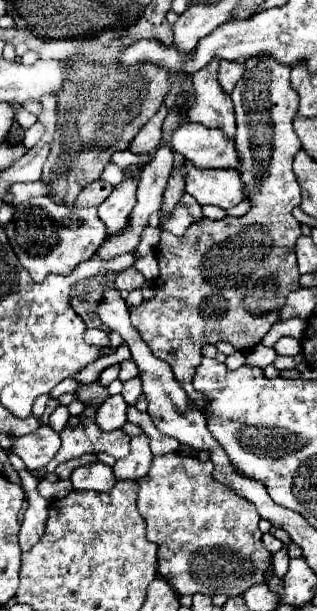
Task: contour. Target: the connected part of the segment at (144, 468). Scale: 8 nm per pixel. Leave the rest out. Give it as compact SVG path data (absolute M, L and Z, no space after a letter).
M139 434L131 438L131 452L129 456L115 462L113 472L117 480L139 480L139 476L145 476L149 472L153 452L149 448L149 436Z

